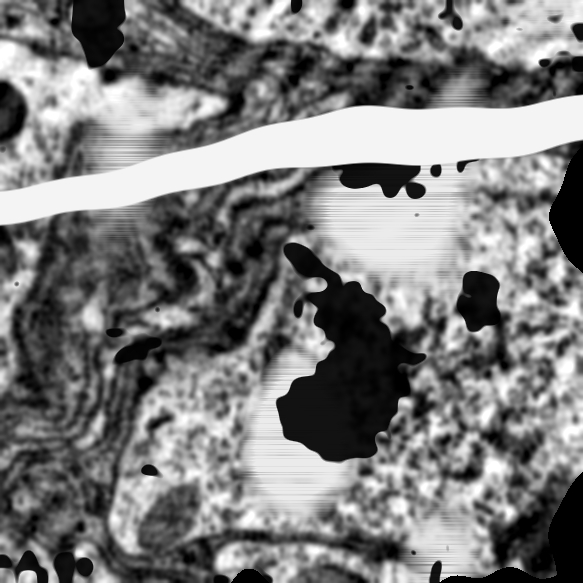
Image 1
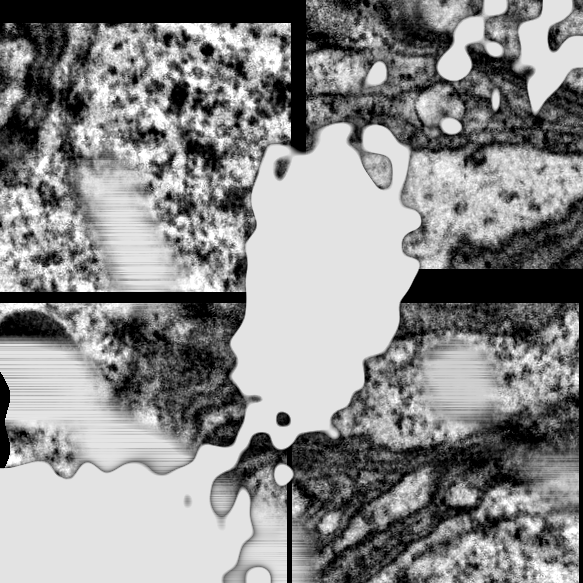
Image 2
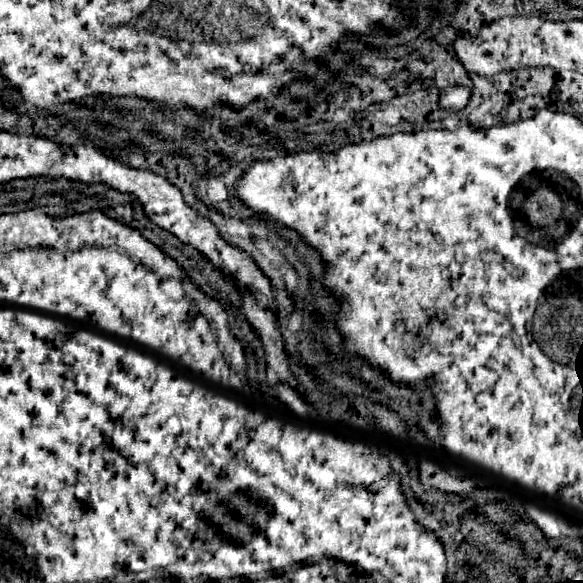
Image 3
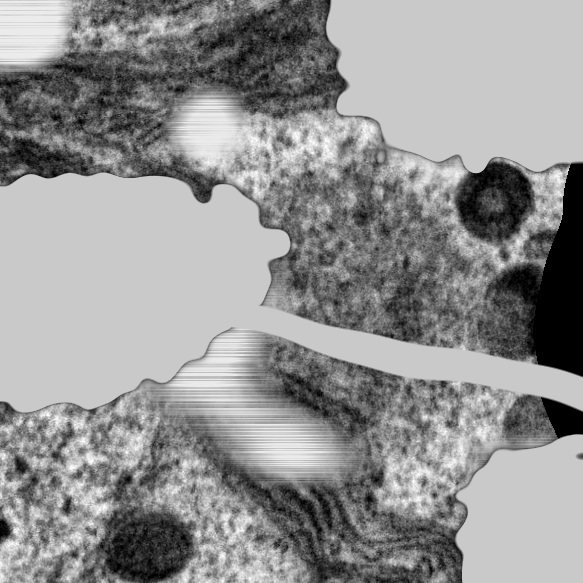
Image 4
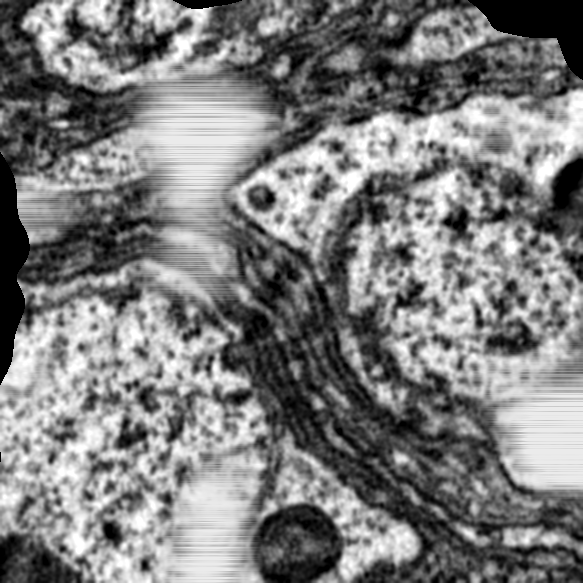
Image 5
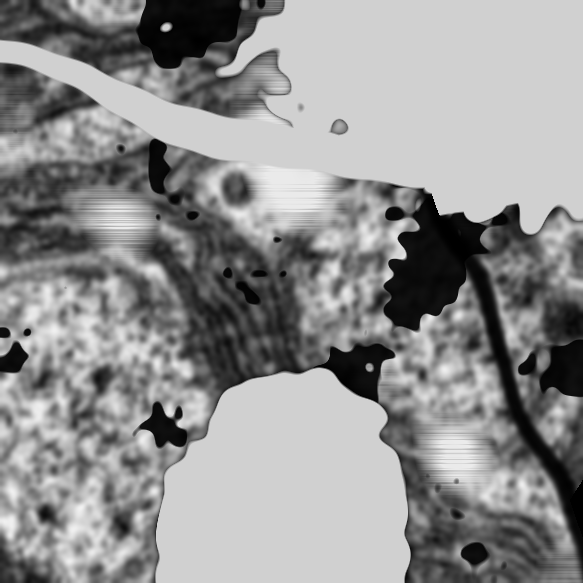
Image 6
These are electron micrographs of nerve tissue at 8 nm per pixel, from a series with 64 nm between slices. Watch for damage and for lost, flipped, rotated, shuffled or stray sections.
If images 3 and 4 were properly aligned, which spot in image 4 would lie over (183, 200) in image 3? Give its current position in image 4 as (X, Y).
(136, 160)

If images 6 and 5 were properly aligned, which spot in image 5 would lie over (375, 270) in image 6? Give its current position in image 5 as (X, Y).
(404, 264)

